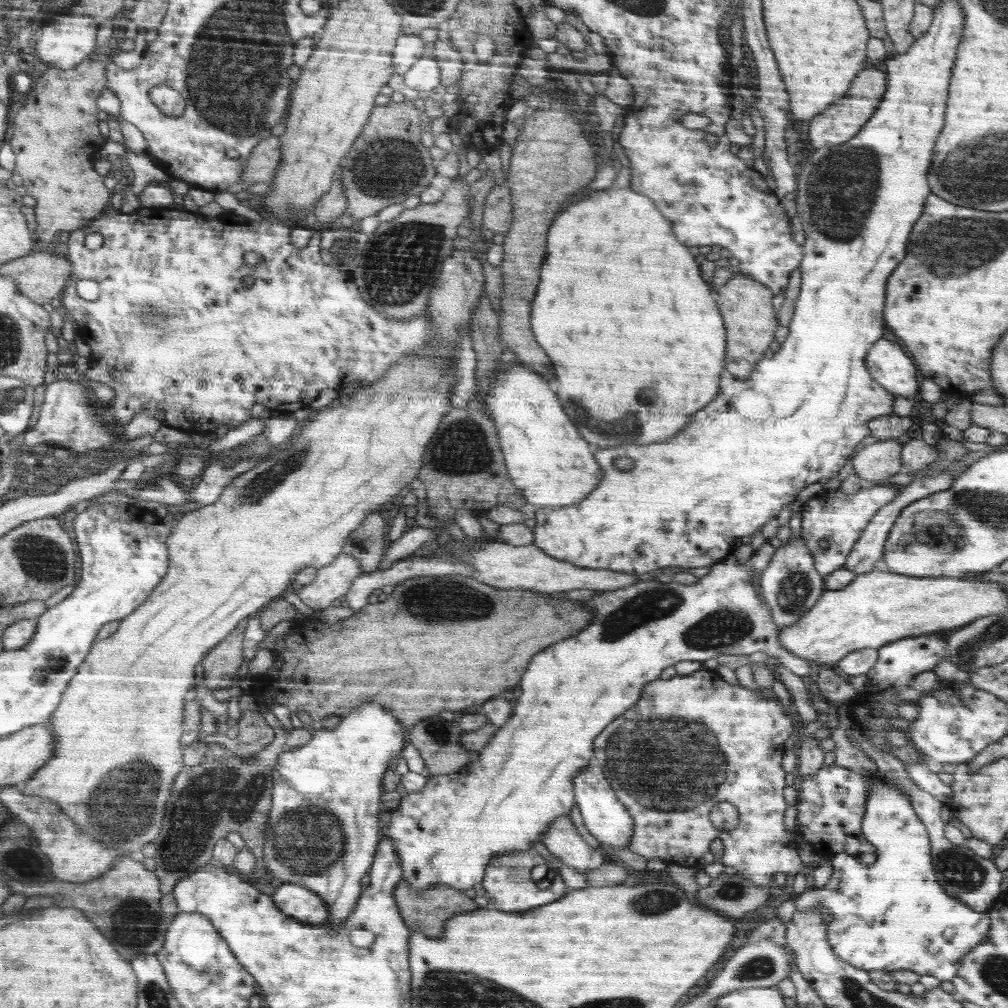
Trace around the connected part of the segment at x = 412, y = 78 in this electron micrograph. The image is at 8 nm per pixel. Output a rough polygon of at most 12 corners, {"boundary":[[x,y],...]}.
{"boundary":[[427,51],[404,74],[408,88],[429,92],[440,82],[436,57]]}

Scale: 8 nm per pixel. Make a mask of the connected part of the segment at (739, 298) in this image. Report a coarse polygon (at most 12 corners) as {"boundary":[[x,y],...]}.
{"boundary":[[735,272],[718,292],[728,372],[748,378],[776,334],[772,291]]}

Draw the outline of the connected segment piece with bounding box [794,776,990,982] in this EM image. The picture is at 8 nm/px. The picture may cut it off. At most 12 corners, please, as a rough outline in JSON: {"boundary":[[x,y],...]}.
{"boundary":[[866,776],[872,860],[830,856],[828,908],[856,968],[950,982],[988,911],[948,896],[906,794]]}

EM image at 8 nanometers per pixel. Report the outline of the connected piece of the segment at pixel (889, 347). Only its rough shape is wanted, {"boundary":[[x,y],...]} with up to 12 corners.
{"boundary":[[881,339],[866,365],[888,392],[919,401],[925,376],[902,342]]}

